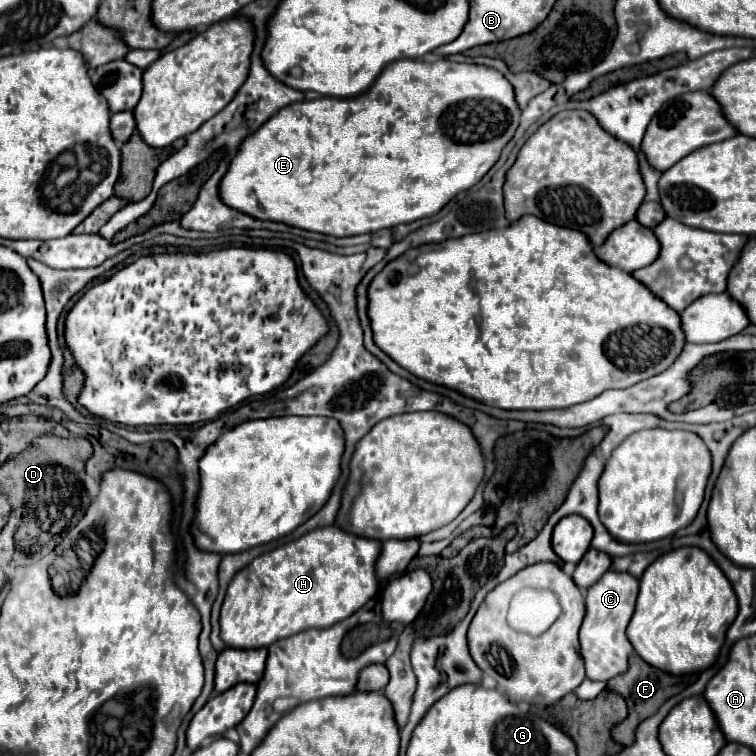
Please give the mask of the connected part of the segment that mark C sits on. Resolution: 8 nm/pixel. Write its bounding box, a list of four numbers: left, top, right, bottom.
[579,569,639,681]

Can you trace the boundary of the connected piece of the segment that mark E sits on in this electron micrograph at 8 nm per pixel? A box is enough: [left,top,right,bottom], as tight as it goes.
[221,53,519,237]

